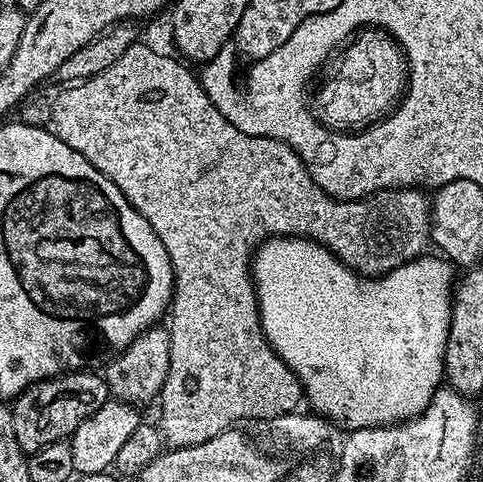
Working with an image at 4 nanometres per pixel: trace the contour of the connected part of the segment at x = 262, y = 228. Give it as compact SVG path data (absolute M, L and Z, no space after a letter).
M136 43L128 47L128 51L124 51L124 55L120 55L120 59L112 63L112 67L100 71L100 75L92 75L87 81L80 81L63 88L66 90L52 101L52 132L64 143L68 143L72 151L80 151L80 155L84 155L84 159L88 159L88 163L92 163L96 171L100 171L105 177L112 179L116 187L120 187L128 203L132 203L132 207L140 211L144 219L148 219L152 231L156 231L160 243L164 243L164 251L168 251L168 259L172 263L174 272L174 296L170 298L168 310L170 362L168 363L168 379L160 394L160 402L162 401L160 428L167 446L183 449L189 445L204 443L220 435L226 429L235 428L242 423L238 421L243 421L243 423L267 421L285 413L295 412L301 406L298 404L303 404L304 394L298 376L287 367L284 359L280 359L280 355L276 355L276 351L268 344L262 330L258 314L258 296L254 290L252 276L254 250L271 237L308 237L312 241L319 241L327 249L331 249L354 272L367 277L381 277L383 273L392 271L427 252L432 241L430 237L431 198L426 196L422 200L422 205L394 205L394 189L381 189L355 201L337 201L336 198L329 197L308 175L300 155L296 155L292 147L276 139L244 135L244 131L232 127L232 123L228 123L228 119L220 115L212 99L208 99L201 80L196 76L195 70L194 73L190 70L193 68L189 64L183 63L177 56L174 58L166 53L157 53L152 46L142 44Z

